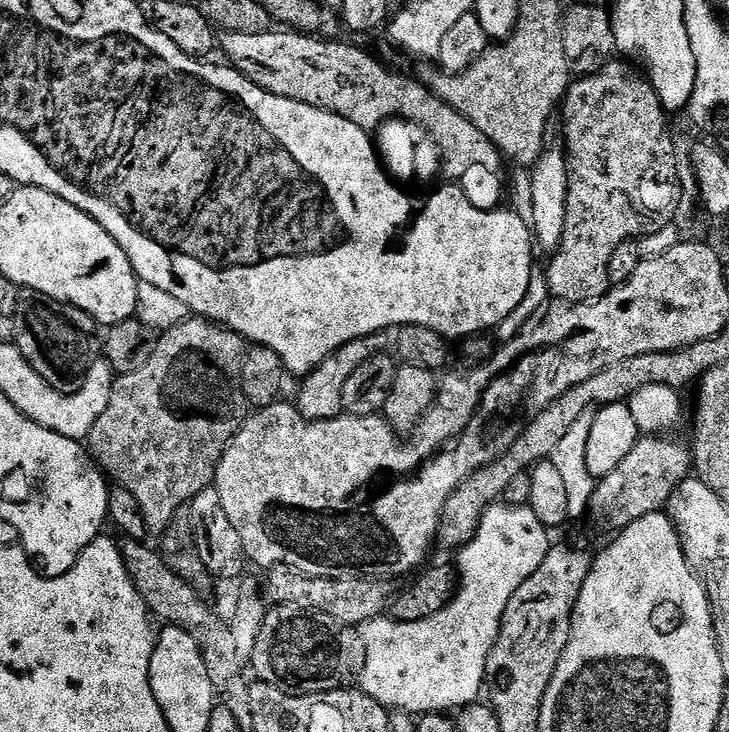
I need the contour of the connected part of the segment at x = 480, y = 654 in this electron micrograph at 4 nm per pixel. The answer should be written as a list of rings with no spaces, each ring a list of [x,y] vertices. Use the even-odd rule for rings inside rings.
[[[497,502],[491,508],[486,510],[486,514],[482,518],[482,522],[478,526],[478,530],[474,534],[474,538],[467,546],[459,549],[460,568],[458,567],[458,591],[453,596],[452,601],[446,605],[441,612],[434,614],[430,618],[426,618],[422,622],[398,622],[391,618],[377,618],[369,624],[363,625],[362,635],[364,637],[364,645],[366,646],[366,666],[362,670],[358,681],[359,687],[370,698],[374,698],[382,707],[389,710],[399,710],[401,713],[411,714],[448,714],[455,710],[463,710],[469,704],[475,704],[481,699],[480,691],[485,691],[486,677],[488,675],[488,659],[496,645],[496,639],[500,633],[500,623],[506,614],[506,606],[510,606],[510,598],[514,598],[514,594],[522,586],[522,582],[526,582],[526,578],[530,578],[530,574],[534,574],[534,570],[538,570],[538,566],[542,566],[542,562],[546,558],[550,547],[549,529],[544,527],[544,523],[536,516],[536,511],[531,506],[523,508],[512,508],[503,502]]]

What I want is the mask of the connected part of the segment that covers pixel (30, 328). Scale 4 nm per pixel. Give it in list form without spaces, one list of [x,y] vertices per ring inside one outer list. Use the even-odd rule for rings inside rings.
[[[28,294],[21,299],[16,306],[16,337],[14,343],[16,348],[26,358],[26,362],[37,374],[42,377],[54,390],[65,394],[76,392],[84,382],[84,377],[88,375],[93,360],[98,356],[98,325],[91,316],[78,310],[72,304],[64,304],[61,300],[55,300],[49,296],[39,294]]]

